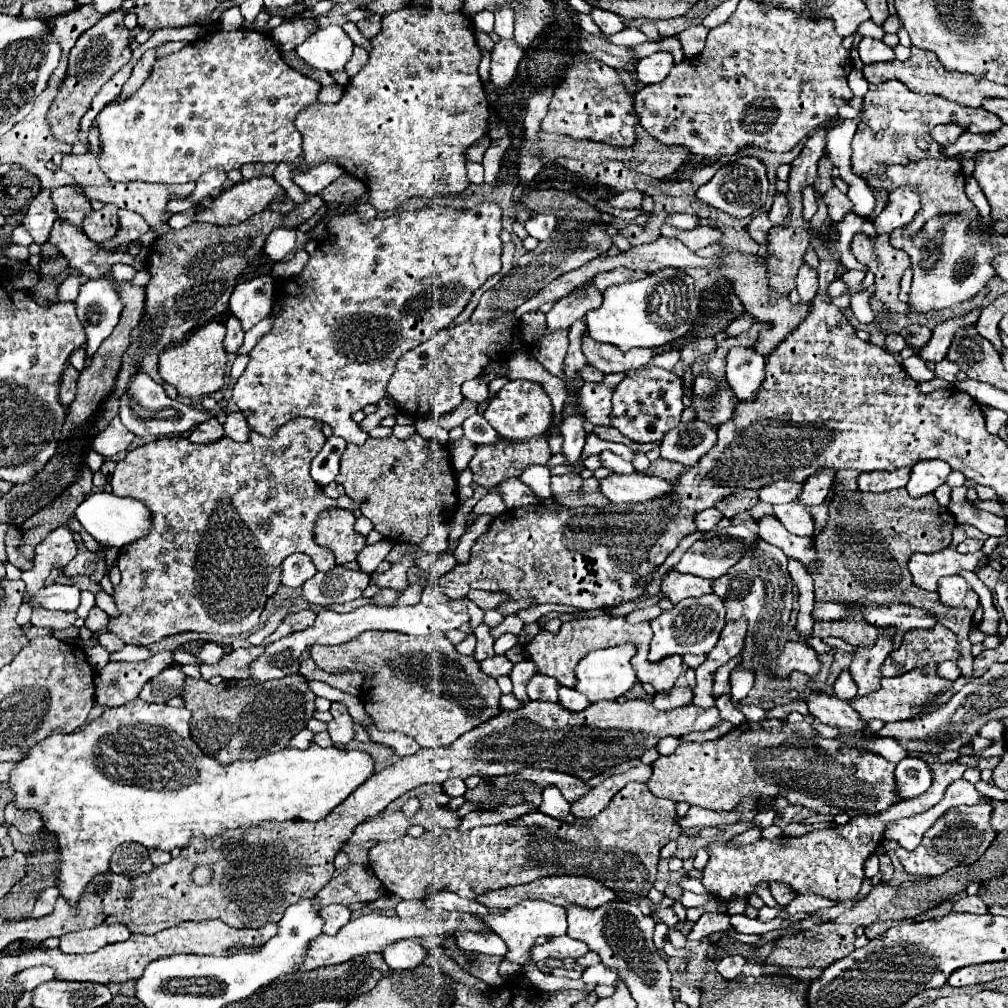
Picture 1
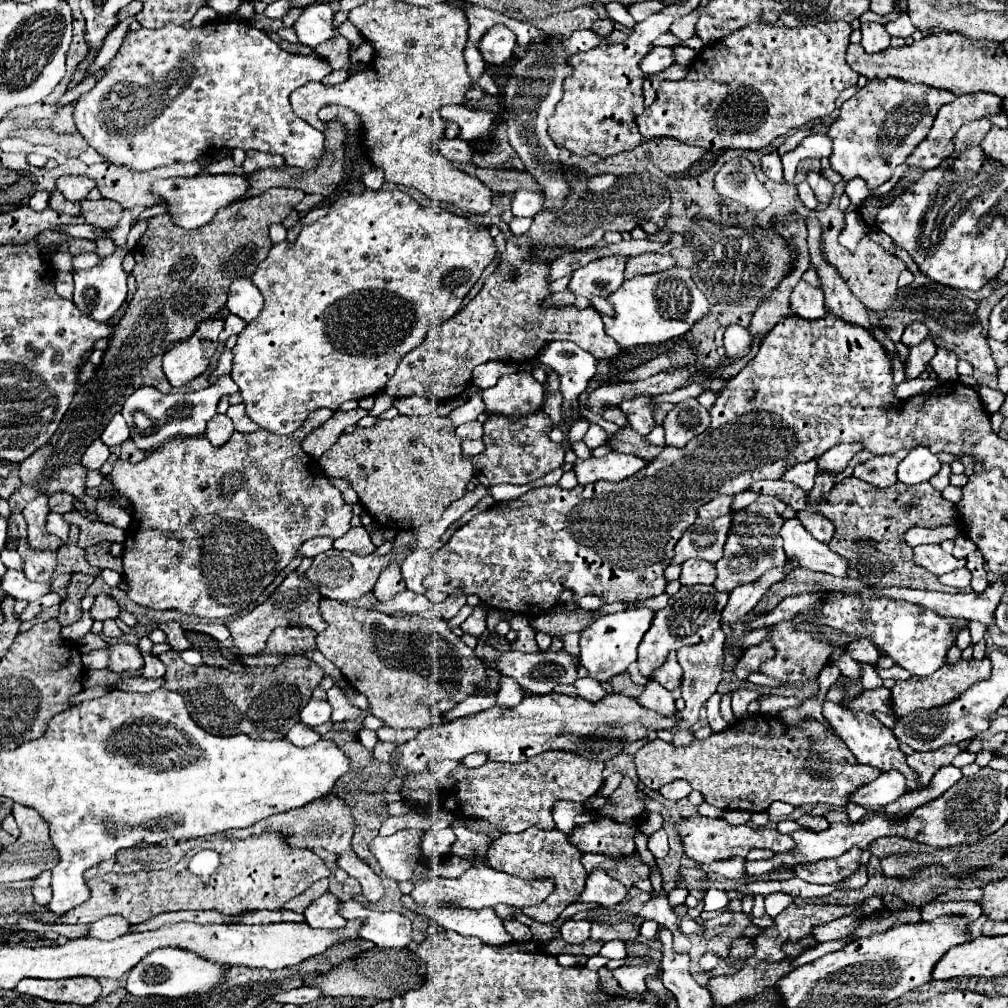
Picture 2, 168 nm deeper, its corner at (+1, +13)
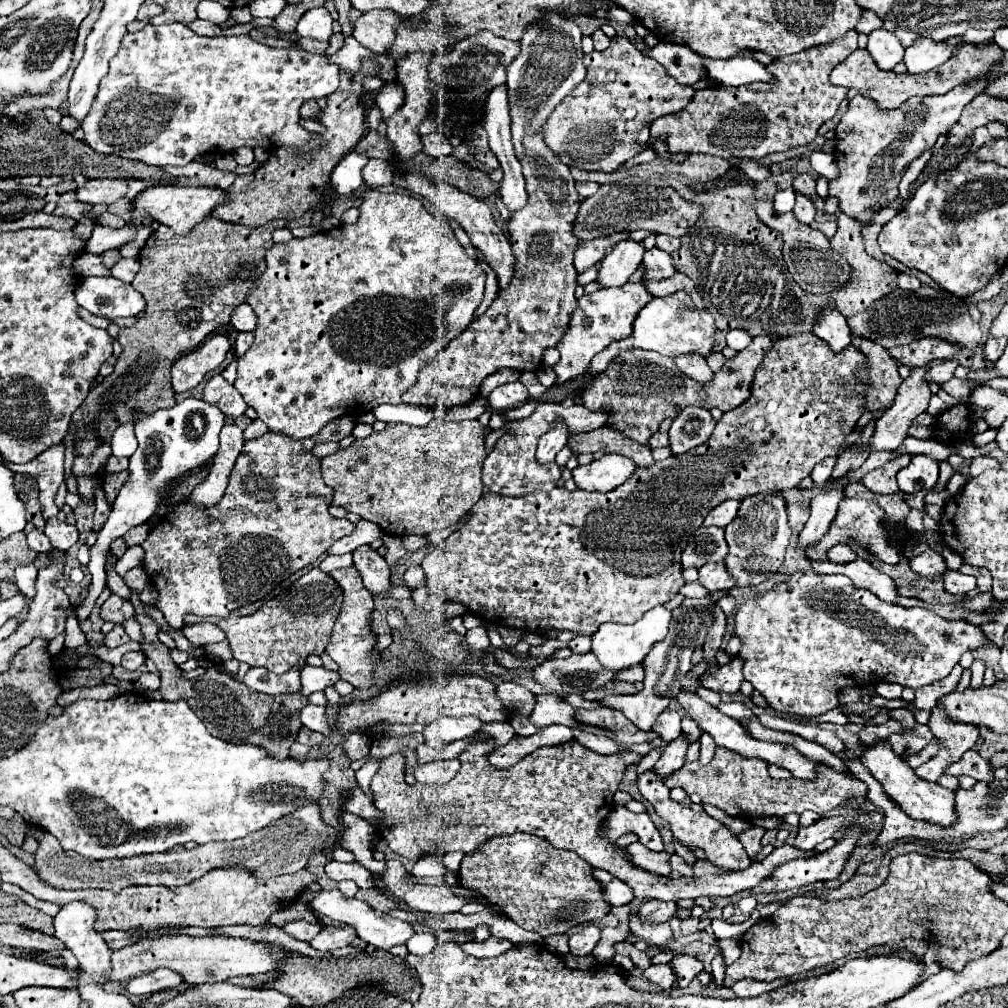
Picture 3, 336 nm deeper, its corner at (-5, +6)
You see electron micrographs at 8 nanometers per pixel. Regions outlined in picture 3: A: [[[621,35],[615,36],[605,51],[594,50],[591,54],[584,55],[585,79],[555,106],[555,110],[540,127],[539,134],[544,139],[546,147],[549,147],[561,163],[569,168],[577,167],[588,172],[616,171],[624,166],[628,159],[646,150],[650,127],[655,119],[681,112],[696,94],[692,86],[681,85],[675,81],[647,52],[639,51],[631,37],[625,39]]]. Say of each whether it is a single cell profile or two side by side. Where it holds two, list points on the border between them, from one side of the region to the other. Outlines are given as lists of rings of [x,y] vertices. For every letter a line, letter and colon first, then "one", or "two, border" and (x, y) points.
A: one

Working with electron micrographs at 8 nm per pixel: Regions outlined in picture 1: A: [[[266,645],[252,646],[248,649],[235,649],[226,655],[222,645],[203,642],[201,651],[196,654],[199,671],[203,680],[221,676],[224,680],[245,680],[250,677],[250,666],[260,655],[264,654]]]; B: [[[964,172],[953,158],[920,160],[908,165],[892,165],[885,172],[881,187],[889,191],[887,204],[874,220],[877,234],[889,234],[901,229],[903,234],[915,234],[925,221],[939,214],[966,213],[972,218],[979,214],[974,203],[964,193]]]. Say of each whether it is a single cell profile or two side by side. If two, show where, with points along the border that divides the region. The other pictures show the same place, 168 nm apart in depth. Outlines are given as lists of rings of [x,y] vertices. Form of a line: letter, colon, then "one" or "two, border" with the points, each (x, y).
A: two, border (224, 653), (213, 665), (199, 664)
B: two, border (889, 192), (897, 185), (903, 184), (913, 185), (918, 190), (919, 209), (900, 228)

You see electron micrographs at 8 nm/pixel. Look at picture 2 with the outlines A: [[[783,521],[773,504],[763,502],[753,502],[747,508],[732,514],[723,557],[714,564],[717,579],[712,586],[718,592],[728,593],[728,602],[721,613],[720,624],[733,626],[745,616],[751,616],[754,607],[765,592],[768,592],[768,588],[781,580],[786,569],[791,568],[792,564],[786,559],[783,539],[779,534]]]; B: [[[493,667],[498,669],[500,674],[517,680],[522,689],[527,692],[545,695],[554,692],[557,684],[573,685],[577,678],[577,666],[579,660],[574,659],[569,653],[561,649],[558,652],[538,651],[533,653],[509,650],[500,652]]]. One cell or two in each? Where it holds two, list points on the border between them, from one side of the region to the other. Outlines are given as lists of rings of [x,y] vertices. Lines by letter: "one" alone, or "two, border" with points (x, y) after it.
A: two, border (787, 560), (781, 567), (773, 567), (751, 583), (743, 583), (736, 586), (728, 593)
B: one

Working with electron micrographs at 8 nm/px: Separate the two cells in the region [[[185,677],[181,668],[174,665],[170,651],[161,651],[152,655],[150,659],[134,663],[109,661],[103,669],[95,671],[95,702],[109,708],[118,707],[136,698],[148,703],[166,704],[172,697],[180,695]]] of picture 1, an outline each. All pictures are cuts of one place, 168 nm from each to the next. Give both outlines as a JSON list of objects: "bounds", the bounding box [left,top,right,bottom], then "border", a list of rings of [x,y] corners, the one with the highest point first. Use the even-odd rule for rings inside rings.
[{"bounds":[95,651,174,708],"border":[[[170,651],[134,663],[109,661],[103,669],[95,671],[95,702],[112,708],[139,698],[143,685],[170,665],[174,665]]]},{"bounds":[139,665,185,703],"border":[[[170,665],[161,673],[156,674],[151,681],[143,685],[139,698],[148,703],[168,702],[172,697],[178,697],[183,690],[185,673],[177,665]]]}]

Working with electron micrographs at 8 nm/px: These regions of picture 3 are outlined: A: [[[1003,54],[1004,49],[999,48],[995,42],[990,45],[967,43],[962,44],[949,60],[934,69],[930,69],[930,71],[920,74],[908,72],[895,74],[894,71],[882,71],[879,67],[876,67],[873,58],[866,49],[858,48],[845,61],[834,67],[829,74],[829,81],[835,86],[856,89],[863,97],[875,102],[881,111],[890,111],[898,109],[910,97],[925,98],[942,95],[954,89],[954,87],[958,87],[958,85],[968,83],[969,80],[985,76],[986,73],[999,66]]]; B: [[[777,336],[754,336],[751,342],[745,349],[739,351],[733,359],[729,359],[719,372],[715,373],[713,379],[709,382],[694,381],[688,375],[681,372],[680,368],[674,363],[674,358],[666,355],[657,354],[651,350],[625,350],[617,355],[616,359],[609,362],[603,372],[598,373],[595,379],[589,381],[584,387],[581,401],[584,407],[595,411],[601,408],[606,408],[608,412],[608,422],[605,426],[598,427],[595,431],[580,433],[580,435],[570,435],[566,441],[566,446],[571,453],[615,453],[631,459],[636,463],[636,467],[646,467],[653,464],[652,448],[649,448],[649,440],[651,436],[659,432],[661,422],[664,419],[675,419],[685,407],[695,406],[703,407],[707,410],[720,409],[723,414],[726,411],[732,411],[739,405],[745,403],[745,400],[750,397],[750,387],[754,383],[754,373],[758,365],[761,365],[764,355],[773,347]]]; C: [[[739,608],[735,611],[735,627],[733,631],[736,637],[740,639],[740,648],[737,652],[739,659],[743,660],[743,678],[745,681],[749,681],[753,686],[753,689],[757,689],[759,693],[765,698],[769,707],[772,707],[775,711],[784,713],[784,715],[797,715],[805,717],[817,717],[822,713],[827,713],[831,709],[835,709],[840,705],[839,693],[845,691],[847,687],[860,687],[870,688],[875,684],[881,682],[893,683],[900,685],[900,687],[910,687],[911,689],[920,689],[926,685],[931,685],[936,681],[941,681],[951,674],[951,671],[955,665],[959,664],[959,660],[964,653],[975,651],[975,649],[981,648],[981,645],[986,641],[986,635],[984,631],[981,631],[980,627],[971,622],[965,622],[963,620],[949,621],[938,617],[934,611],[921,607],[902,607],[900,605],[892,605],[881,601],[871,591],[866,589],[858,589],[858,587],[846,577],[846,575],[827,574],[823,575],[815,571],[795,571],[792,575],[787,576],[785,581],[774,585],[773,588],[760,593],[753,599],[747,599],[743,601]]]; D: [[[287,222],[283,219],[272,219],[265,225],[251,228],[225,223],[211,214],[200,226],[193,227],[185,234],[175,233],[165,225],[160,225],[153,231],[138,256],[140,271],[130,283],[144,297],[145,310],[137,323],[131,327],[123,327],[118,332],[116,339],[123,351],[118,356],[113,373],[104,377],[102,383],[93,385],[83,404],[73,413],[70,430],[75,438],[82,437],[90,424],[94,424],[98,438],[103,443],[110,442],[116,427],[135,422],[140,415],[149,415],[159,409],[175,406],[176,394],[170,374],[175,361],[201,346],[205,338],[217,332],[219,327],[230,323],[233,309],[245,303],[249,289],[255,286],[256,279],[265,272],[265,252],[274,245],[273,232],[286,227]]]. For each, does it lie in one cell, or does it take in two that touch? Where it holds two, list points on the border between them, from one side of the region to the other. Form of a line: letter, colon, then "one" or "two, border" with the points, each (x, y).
A: one
B: two, border (605, 426), (616, 429), (626, 437), (633, 438), (640, 444), (647, 446)
C: one
D: one

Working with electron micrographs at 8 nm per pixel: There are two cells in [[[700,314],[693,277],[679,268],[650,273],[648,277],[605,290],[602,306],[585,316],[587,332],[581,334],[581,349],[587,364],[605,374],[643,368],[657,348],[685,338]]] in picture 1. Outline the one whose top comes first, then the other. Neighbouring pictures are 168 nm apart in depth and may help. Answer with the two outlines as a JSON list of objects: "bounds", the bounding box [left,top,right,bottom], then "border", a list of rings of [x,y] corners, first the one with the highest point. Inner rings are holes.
[{"bounds":[585,268,700,351],"border":[[[679,268],[650,273],[648,277],[605,290],[602,306],[585,316],[587,334],[595,341],[615,345],[622,351],[663,348],[685,338],[700,314],[693,277]]]},{"bounds":[581,332,656,374],"border":[[[587,332],[581,334],[581,349],[587,364],[605,374],[643,368],[655,356],[656,349],[635,348],[622,351],[615,345],[595,341]]]}]

